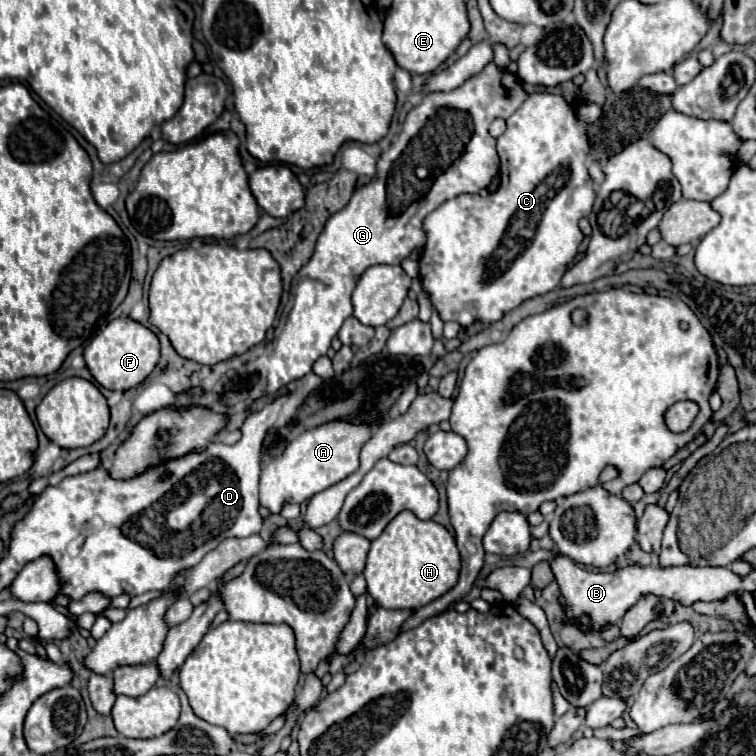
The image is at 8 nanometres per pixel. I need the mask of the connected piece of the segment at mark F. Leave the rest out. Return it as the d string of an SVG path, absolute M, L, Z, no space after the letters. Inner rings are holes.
M119 317L119 319L113 319L85 347L83 357L85 357L87 369L91 371L91 375L95 377L99 385L103 385L105 389L113 389L113 391L115 389L125 391L125 389L131 389L143 383L149 377L149 373L155 369L159 361L159 339L155 337L151 329L143 327L141 323L129 317Z

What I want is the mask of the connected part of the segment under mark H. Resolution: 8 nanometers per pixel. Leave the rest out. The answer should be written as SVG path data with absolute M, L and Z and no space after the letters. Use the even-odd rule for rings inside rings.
M401 511L383 533L371 541L365 565L367 591L385 609L419 609L445 595L459 577L459 551L453 535L433 519L423 521Z

